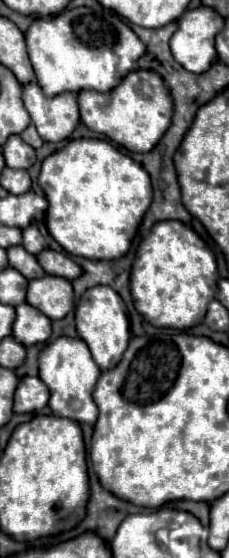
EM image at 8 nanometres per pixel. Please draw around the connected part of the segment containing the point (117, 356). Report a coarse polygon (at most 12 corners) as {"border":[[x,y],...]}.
{"border":[[93,286],[75,310],[79,338],[101,370],[119,364],[131,338],[111,286]]}

